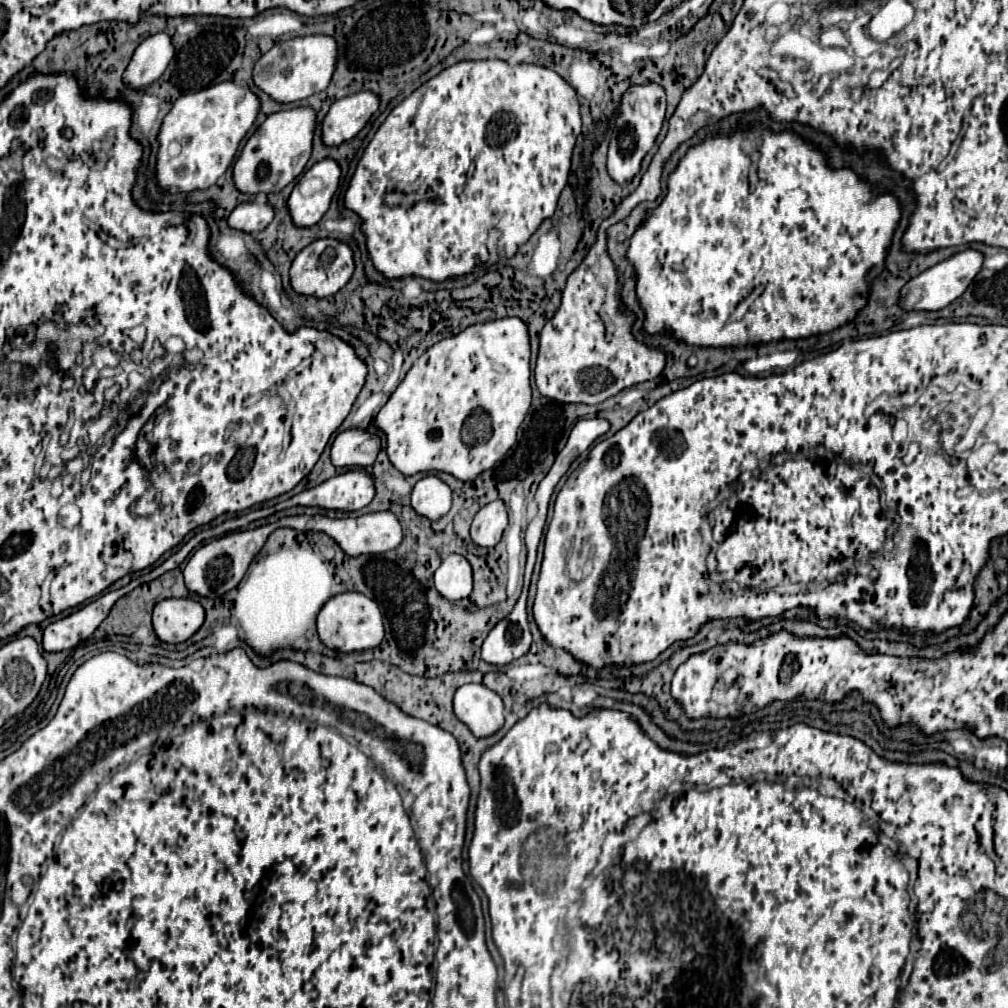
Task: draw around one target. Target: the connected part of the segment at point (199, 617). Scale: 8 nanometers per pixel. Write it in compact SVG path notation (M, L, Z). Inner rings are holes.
M163 599L153 609L153 629L159 641L183 643L205 619L203 607L193 599Z

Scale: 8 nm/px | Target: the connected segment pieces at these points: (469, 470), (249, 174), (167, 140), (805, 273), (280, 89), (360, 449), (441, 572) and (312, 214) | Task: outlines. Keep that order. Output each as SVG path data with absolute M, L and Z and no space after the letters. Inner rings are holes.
M505 317L505 319L495 319L495 321L489 321L489 323L483 323L483 325L471 325L465 331L461 331L459 335L449 337L449 339L441 339L433 347L429 347L415 361L415 365L409 369L405 379L399 383L395 393L389 397L389 401L383 405L383 409L375 417L375 427L381 429L385 433L385 437L387 437L387 457L393 463L393 467L399 469L407 477L415 475L415 473L437 471L437 473L449 473L449 475L457 477L459 481L473 481L483 471L491 469L515 445L517 429L519 429L519 425L523 423L523 419L525 419L525 415L529 411L529 405L531 405L531 367L529 367L529 355L531 355L531 351L529 351L527 325L519 317Z
M307 107L279 111L269 115L257 131L247 139L241 155L233 165L233 183L239 193L245 195L269 195L281 191L293 179L301 175L307 159L311 157L315 129L315 111Z
M219 83L209 89L179 97L163 117L157 141L155 179L163 193L189 193L209 189L231 165L241 139L253 127L259 99L243 85Z
M755 127L751 133L737 129L731 137L707 137L705 143L695 145L687 151L677 171L669 177L669 193L665 195L663 203L641 223L641 227L631 237L627 257L635 267L637 297L647 315L643 327L649 335L663 333L665 329L669 329L679 341L685 341L689 345L699 345L699 347L739 347L739 345L757 345L757 343L769 343L779 339L803 339L819 333L829 333L849 323L857 315L857 311L867 303L867 287L869 287L867 275L883 269L885 251L891 243L897 221L899 221L899 201L895 195L891 193L873 195L871 183L857 177L851 169L841 169L841 171L829 169L825 155L815 145L803 141L793 131L771 133L767 127ZM753 293L755 297L751 297L753 301L749 303L743 317L733 317L735 309Z
M327 35L295 37L273 45L253 67L253 83L277 103L291 103L321 93L331 83L337 59L337 43Z
M359 429L341 431L331 445L331 463L335 467L365 469L375 463L381 441L375 435Z
M453 553L441 561L441 567L435 571L435 589L449 601L459 601L471 595L471 565L463 555Z
M333 159L315 163L293 187L287 209L295 227L311 227L319 223L337 191L341 169Z

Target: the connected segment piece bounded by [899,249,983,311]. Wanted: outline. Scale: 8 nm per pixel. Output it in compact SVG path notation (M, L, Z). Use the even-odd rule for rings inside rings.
M967 249L961 251L941 263L937 263L935 267L923 271L921 275L913 277L903 289L901 289L901 299L899 305L905 311L939 311L945 305L949 305L951 301L955 301L957 297L963 295L963 291L971 285L971 281L975 279L975 275L981 271L983 267L983 255L975 249Z

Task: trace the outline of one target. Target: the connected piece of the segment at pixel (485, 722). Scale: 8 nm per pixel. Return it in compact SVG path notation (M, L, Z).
M463 685L455 691L453 709L459 721L463 721L475 737L489 737L497 733L503 723L503 701L485 685Z

